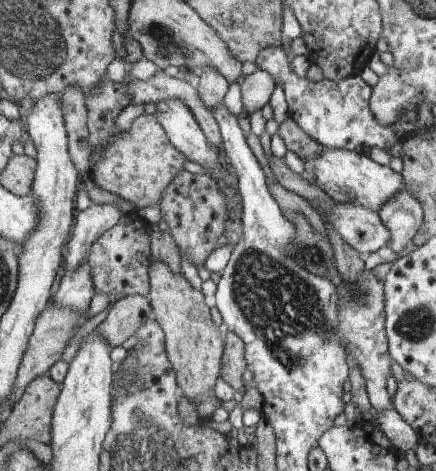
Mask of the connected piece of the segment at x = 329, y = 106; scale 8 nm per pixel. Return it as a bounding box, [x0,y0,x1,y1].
[255,46,402,150]

